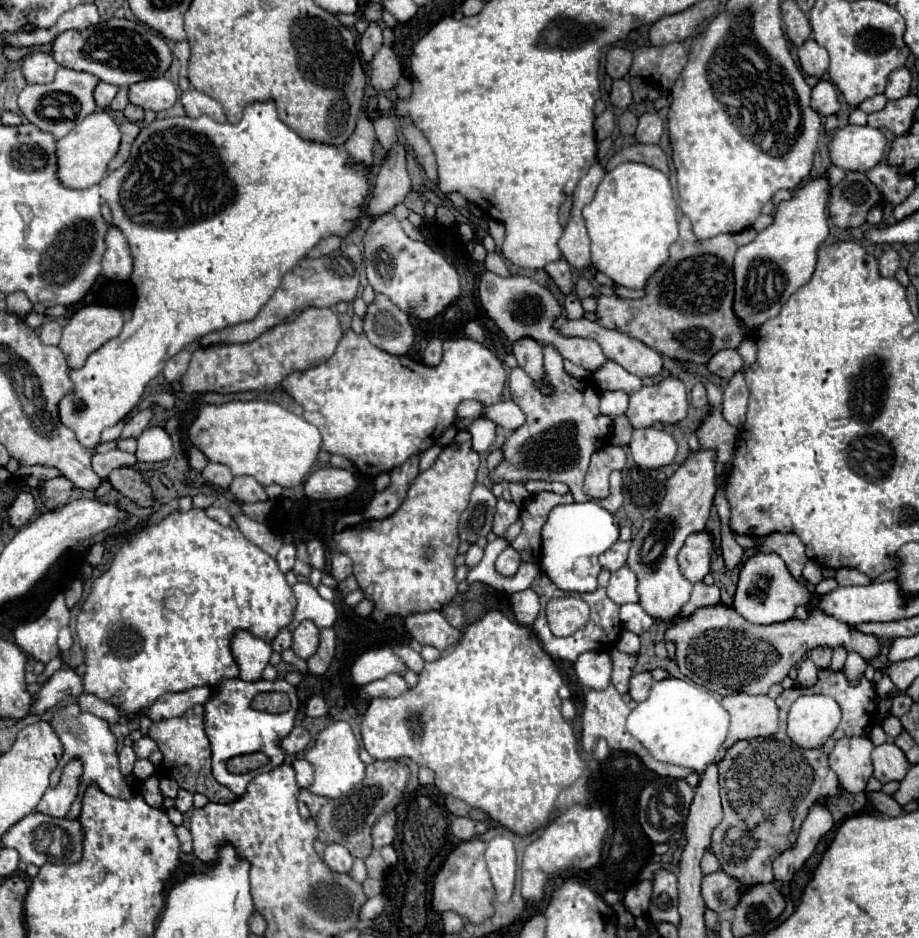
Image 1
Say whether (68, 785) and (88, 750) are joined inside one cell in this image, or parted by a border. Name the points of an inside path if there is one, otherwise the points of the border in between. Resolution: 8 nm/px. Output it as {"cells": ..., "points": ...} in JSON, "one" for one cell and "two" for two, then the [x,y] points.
{"cells":"two","points":[[50,785],[56,786],[59,784],[64,765],[71,758],[82,758],[84,772],[79,793],[67,816]]}

